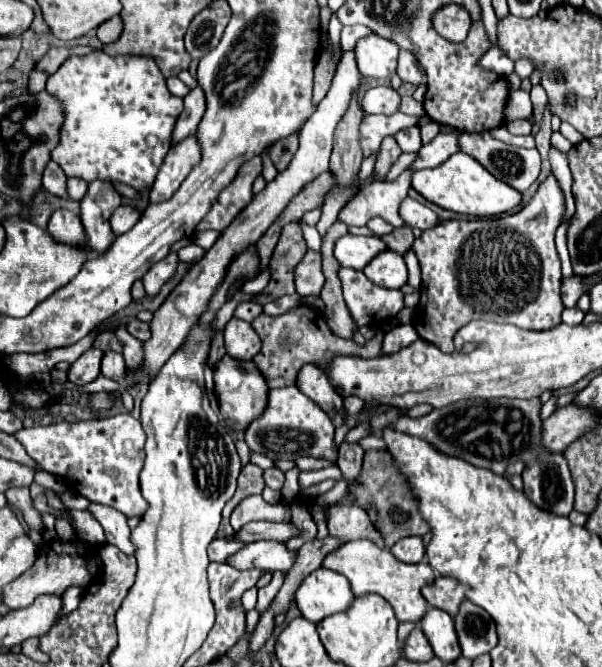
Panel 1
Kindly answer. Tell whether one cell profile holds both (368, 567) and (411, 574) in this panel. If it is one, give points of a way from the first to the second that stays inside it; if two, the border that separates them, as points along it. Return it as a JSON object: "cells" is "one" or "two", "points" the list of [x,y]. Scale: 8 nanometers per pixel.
{"cells":"one","points":[[390,581]]}

